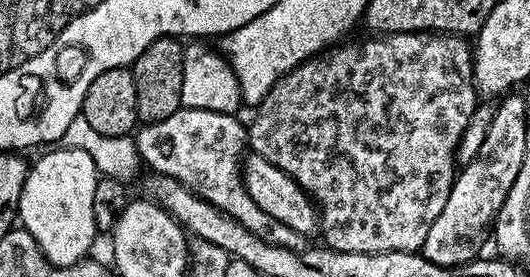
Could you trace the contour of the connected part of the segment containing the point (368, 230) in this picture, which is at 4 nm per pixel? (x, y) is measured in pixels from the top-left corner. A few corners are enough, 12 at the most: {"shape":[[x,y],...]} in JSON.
{"shape":[[366,37],[272,84],[248,146],[329,249],[418,252],[472,46]]}

